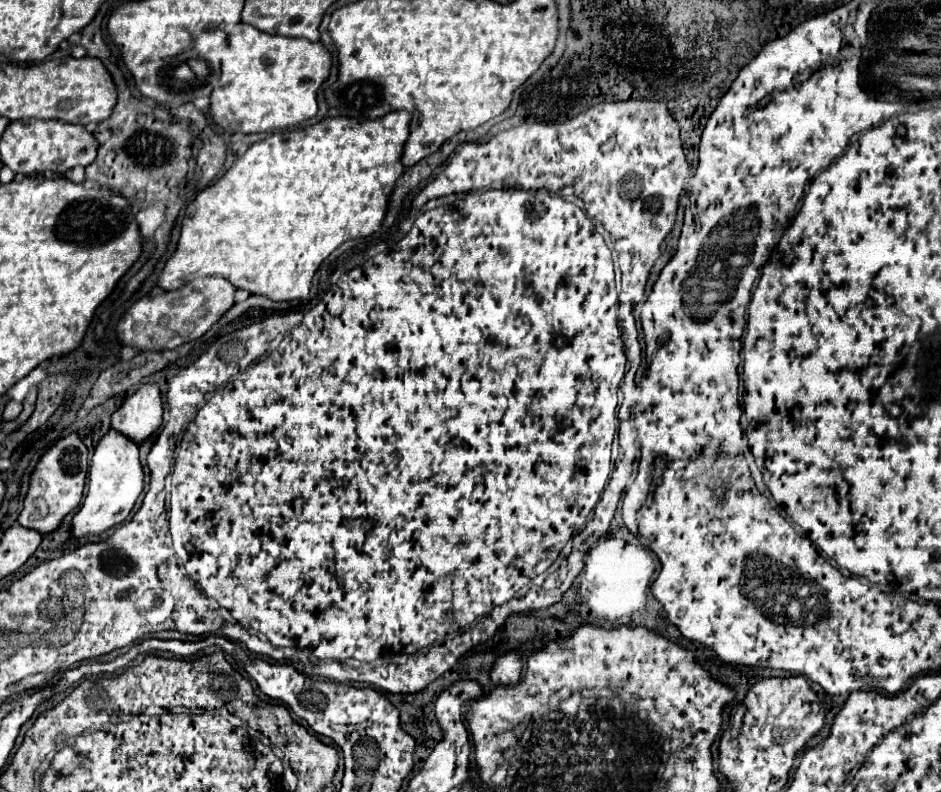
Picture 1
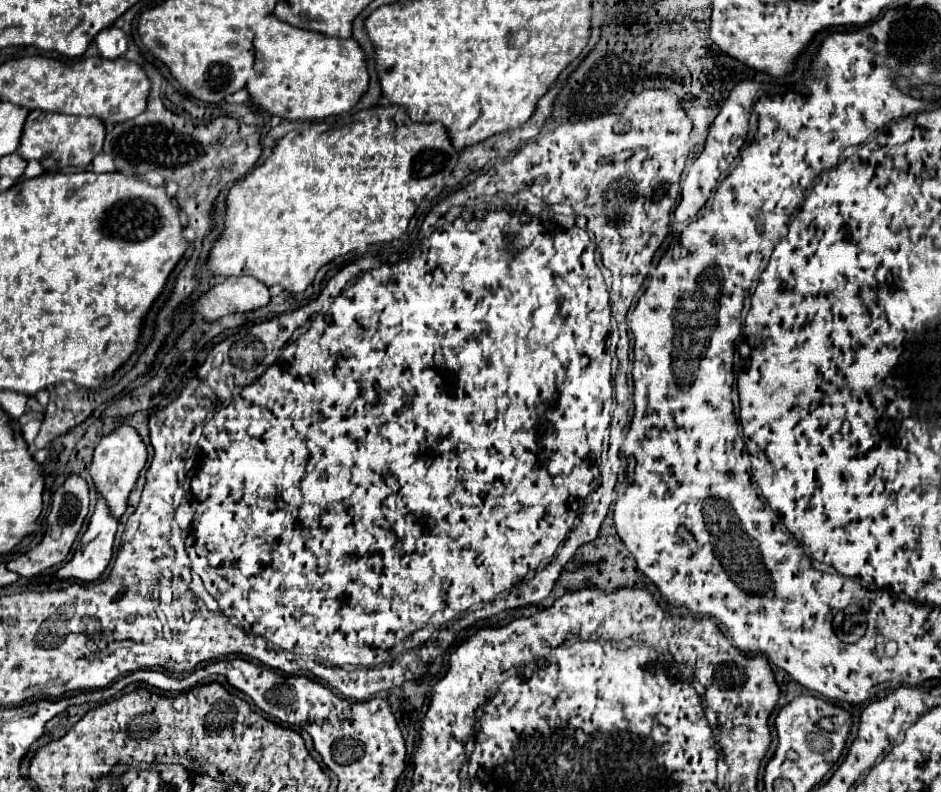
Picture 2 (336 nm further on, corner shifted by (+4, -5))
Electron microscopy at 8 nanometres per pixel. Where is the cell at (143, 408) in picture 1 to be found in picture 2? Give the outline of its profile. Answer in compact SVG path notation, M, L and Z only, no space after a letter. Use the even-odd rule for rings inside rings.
M118 427L116 431L112 431L110 435L106 435L96 451L94 451L94 459L90 465L90 477L96 485L96 491L102 495L102 499L106 501L112 517L122 517L126 507L128 507L128 495L134 489L134 483L138 479L138 473L142 471L142 467L146 465L146 445L142 443L140 435L136 433L136 429L132 427Z

